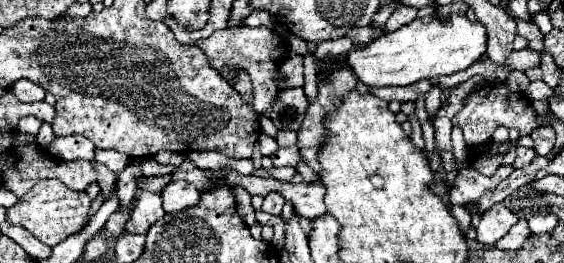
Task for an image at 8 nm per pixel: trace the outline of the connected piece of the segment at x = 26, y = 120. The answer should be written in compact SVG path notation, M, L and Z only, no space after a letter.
M23 117L23 119L19 121L19 125L17 125L17 131L35 135L35 133L39 131L39 127L41 127L41 121L39 121L37 117Z

